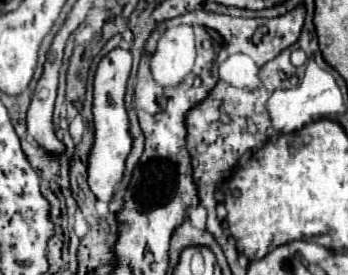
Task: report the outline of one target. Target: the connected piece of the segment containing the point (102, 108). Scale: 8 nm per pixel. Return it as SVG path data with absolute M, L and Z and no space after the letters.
M123 48L111 50L97 66L93 82L93 124L95 124L95 144L89 154L89 188L105 204L113 200L115 186L125 176L125 160L133 146L133 136L129 132L129 116L125 108L127 78L131 74L131 52Z

